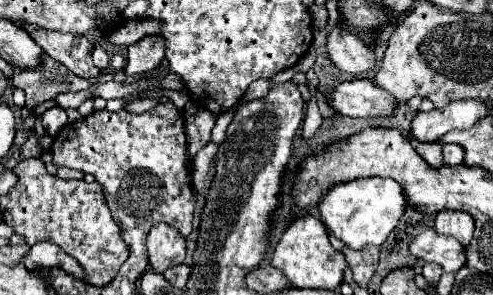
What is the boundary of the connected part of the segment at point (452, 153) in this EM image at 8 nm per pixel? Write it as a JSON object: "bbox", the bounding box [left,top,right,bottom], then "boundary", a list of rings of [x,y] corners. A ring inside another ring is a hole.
{"bbox":[444,145,464,165],"boundary":[[[444,145],[444,163],[446,165],[460,165],[464,159],[464,151],[458,145]]]}

